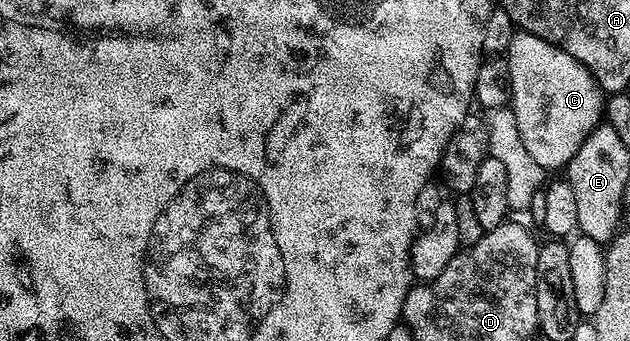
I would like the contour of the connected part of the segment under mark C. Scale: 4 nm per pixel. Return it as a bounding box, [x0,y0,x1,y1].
[506,32,605,172]

